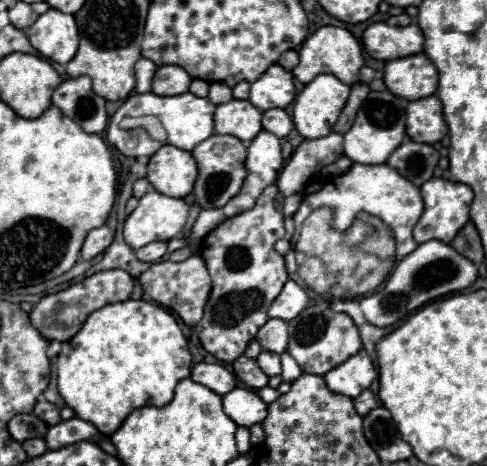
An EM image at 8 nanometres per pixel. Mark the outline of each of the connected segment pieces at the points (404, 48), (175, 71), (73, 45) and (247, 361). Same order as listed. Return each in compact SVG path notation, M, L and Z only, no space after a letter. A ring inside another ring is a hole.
M385 22L371 24L363 32L363 46L375 60L395 60L423 52L423 32L417 24L389 26Z
M159 66L153 78L153 92L159 96L185 94L191 84L191 76L181 66Z
M49 8L37 18L33 26L25 30L29 42L45 56L47 60L67 64L79 46L79 30L71 14Z
M239 356L233 362L233 370L235 370L235 376L241 380L241 384L247 388L259 390L259 388L265 388L269 382L269 376L259 368L259 364L247 356Z

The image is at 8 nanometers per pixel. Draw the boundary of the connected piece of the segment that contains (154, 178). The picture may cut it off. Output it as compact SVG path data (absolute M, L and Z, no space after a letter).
M163 144L149 158L147 180L153 188L165 196L185 198L195 184L197 162L191 152L181 150L171 144Z

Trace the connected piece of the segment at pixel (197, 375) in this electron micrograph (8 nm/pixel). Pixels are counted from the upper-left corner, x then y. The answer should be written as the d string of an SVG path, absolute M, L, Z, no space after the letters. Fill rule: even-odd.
M207 362L195 364L191 370L191 380L211 388L219 396L223 396L235 388L235 376L217 362L215 364L207 364Z

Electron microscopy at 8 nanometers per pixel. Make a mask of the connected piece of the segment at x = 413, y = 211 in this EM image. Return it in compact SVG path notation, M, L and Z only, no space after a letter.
M353 164L345 174L335 176L331 182L327 182L321 190L307 194L297 210L297 216L293 214L293 222L295 222L295 234L299 234L303 220L317 208L331 208L333 210L333 226L335 228L349 228L349 226L339 226L339 224L351 224L359 212L367 212L371 216L381 218L395 234L395 242L397 242L397 260L405 258L409 252L413 252L417 248L415 240L413 240L413 228L419 222L421 214L423 214L423 198L421 198L421 190L405 180L395 168L391 168L389 164Z

